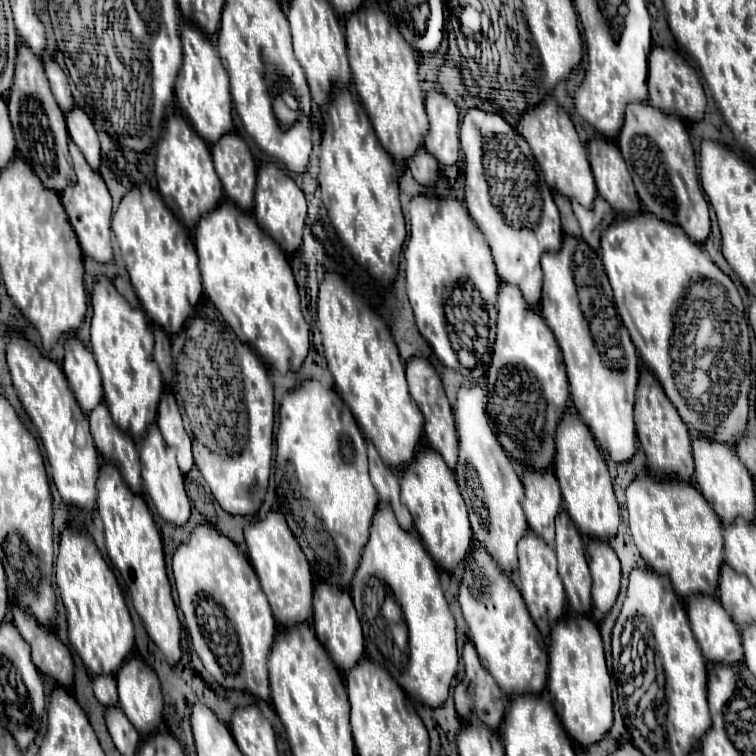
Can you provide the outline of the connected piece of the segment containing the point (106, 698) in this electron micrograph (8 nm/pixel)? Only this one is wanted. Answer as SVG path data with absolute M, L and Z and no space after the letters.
M98 675L98 679L94 679L94 695L104 707L116 705L118 693L116 693L114 675Z

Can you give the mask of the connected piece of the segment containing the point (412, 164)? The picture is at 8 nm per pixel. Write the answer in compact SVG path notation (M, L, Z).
M420 147L414 153L414 157L410 157L406 161L406 167L410 169L410 173L414 175L414 179L418 183L422 183L422 185L434 185L436 183L436 177L438 177L438 161L424 147Z

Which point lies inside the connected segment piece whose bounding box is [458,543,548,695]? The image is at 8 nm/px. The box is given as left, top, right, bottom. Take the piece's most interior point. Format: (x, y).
(512, 650)

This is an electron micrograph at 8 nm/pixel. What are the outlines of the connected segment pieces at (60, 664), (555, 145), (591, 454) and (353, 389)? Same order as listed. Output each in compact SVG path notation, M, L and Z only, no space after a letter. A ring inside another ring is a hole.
M12 605L14 625L20 635L32 647L34 665L48 677L56 679L62 687L72 687L74 681L74 661L68 647L60 641L56 633L42 627L30 611L22 611L22 607Z
M548 97L542 103L538 103L532 111L524 113L518 123L518 133L528 141L548 185L558 193L566 195L568 199L578 199L582 207L592 207L598 193L586 157L586 149L580 143L580 137L568 113L558 113L558 101L554 97Z
M574 409L566 411L566 415L558 421L554 475L560 483L562 503L576 523L578 531L586 537L596 539L614 537L620 525L620 507L612 489L612 477L608 473L604 457L596 447L594 435L590 435L590 429L586 423L582 423L582 417L578 417Z
M328 271L318 297L318 327L336 391L350 407L364 437L376 445L388 467L398 469L410 463L422 437L422 413L410 399L404 363L386 321L338 273Z

